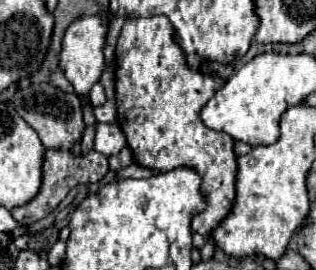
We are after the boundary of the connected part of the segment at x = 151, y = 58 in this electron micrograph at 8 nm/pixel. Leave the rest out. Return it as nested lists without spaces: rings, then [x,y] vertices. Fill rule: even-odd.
[[[134,17],[134,19],[128,19],[122,27],[122,33],[118,37],[118,45],[116,45],[116,107],[118,107],[118,125],[122,127],[126,139],[128,139],[128,147],[132,149],[134,153],[134,161],[140,163],[142,167],[148,167],[148,169],[160,169],[160,171],[170,171],[170,169],[176,169],[176,167],[192,167],[200,173],[202,177],[202,193],[206,195],[208,199],[208,207],[198,213],[192,221],[192,229],[196,233],[200,233],[202,237],[208,237],[212,229],[218,227],[218,223],[230,213],[232,209],[232,203],[234,203],[234,197],[236,197],[236,155],[234,155],[234,139],[228,135],[228,133],[222,133],[222,131],[214,131],[214,129],[208,129],[202,119],[200,119],[200,111],[202,111],[202,105],[206,105],[206,101],[210,101],[210,97],[214,97],[214,93],[224,85],[224,79],[218,79],[216,75],[204,75],[202,71],[192,71],[188,65],[186,65],[186,57],[182,53],[182,49],[178,47],[178,43],[174,41],[174,29],[170,25],[170,21],[166,17]]]

